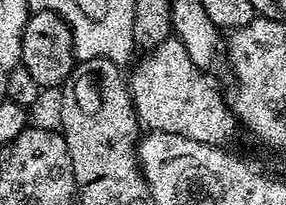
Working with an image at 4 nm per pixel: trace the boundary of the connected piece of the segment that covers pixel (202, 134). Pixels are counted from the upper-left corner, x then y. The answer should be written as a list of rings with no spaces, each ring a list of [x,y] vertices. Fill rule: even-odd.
[[[174,36],[145,53],[144,59],[130,74],[132,107],[141,127],[149,131],[157,130],[174,136],[186,136],[202,144],[227,147],[228,141],[238,131],[235,114],[229,103],[208,83],[207,73],[195,66],[186,53],[186,48]]]

